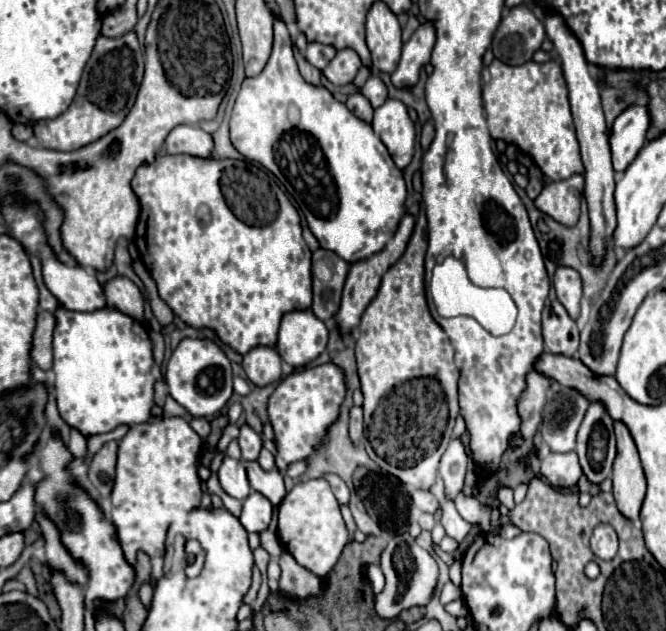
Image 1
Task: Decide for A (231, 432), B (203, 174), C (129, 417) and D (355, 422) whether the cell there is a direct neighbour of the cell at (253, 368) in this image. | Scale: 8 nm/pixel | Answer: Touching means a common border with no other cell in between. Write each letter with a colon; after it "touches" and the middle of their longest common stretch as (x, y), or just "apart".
A: apart
B: touches (259, 345)
C: apart
D: apart

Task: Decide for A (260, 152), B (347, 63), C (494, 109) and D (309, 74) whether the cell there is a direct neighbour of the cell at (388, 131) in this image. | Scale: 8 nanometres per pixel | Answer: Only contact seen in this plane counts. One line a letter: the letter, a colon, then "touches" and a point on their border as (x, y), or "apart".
A: touches (386, 148)
B: apart
C: apart
D: apart

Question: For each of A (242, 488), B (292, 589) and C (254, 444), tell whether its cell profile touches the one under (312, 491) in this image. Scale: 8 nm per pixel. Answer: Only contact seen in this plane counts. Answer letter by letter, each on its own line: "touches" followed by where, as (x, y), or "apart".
A: apart
B: touches (303, 565)
C: apart

